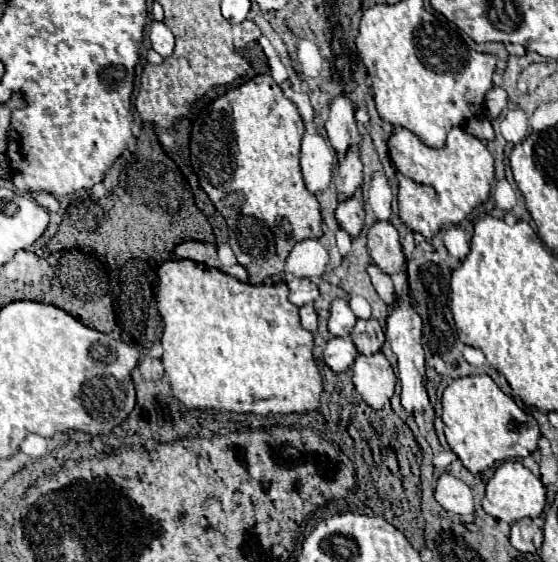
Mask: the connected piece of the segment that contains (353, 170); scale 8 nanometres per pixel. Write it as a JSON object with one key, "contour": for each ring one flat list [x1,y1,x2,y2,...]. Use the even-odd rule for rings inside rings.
{"contour":[[348,151,344,157,340,157,340,167,334,183,340,199,354,197,356,191,362,187,362,163,356,153]]}

